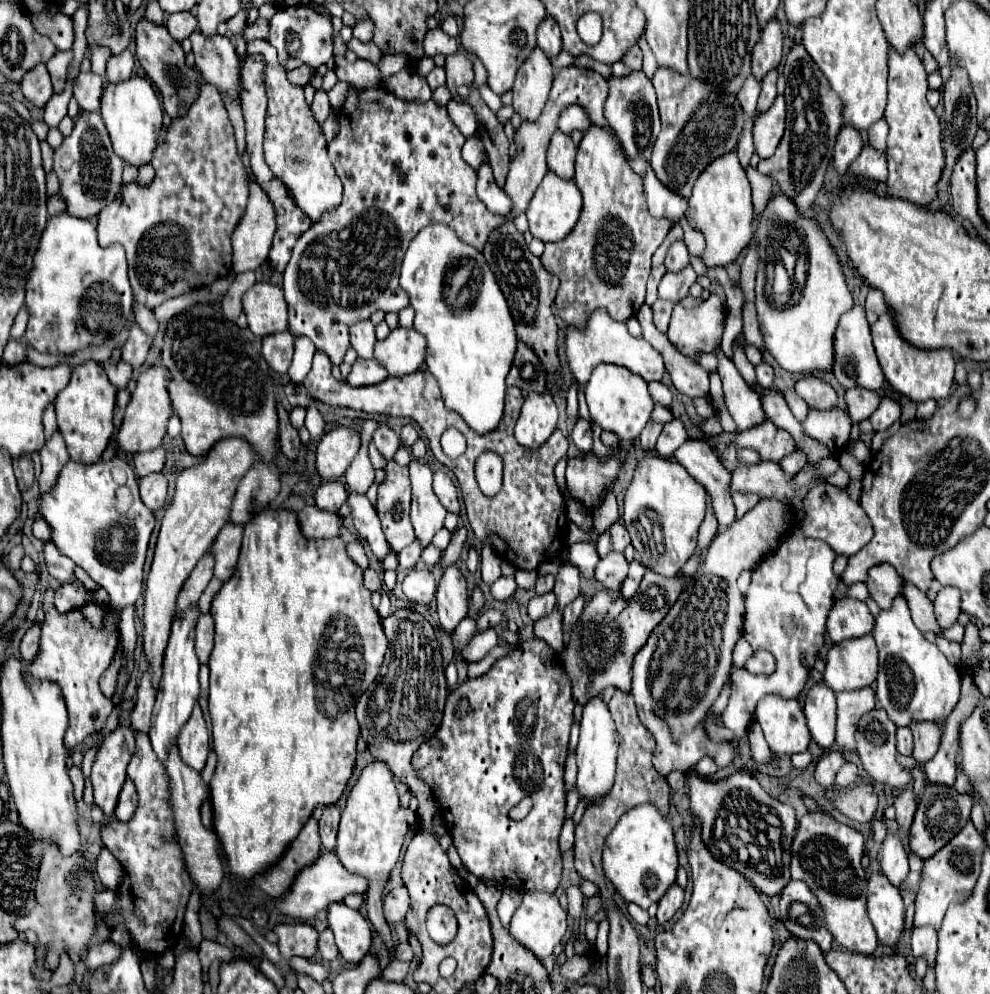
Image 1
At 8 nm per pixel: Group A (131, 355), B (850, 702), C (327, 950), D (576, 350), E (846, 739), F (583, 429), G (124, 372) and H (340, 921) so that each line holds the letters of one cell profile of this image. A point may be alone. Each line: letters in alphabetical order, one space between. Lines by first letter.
A
B E
C
D
F
G
H

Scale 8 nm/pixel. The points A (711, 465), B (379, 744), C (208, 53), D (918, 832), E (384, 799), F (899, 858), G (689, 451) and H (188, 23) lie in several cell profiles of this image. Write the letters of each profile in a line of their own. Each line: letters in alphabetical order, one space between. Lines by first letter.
A G
B
C
D
E
F
H

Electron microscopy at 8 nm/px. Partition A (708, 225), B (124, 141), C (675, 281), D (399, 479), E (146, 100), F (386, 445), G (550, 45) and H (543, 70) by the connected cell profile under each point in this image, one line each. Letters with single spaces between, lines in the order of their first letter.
A
B E
C
D
F
G
H

